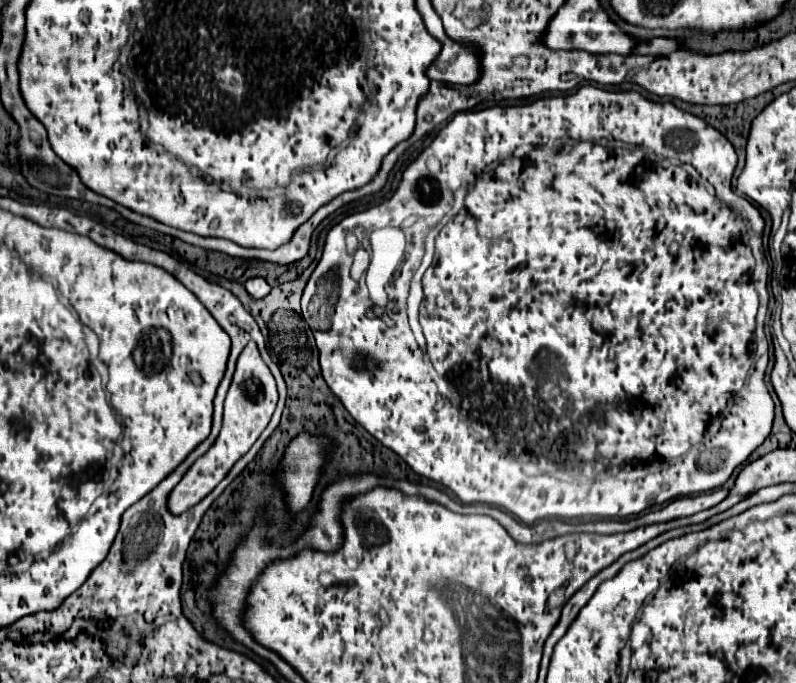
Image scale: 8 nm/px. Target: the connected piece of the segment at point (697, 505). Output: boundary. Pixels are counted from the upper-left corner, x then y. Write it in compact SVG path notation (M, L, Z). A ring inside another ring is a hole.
M718 489L712 493L702 493L702 495L694 495L694 497L680 497L670 501L668 505L664 505L658 511L650 511L638 519L676 519L676 517L688 517L694 515L698 511L710 509L714 505L718 505L722 499L726 499L728 489Z

